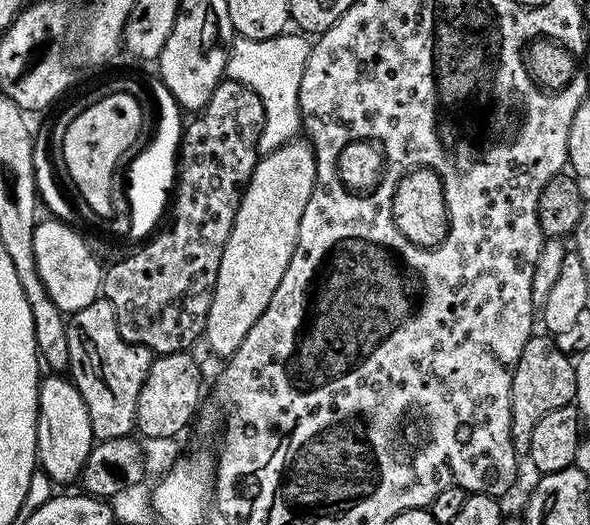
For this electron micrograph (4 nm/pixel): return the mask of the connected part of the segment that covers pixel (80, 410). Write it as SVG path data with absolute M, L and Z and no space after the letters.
M44 375L39 381L39 417L35 443L35 455L41 472L59 484L78 481L83 475L83 467L94 443L96 438L91 429L89 410L77 386L66 375Z

